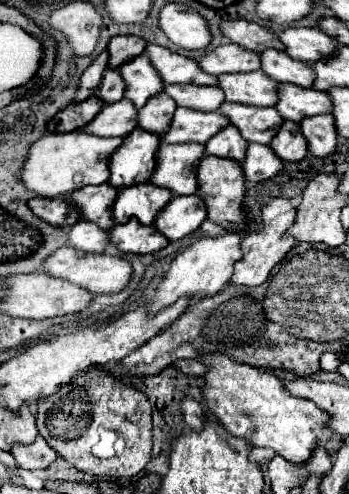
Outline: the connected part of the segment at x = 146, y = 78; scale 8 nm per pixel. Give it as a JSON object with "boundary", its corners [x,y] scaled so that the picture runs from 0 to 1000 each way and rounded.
{"boundary":[[[395,111],[372,128],[344,136],[344,148],[361,164],[361,196],[401,221],[430,196],[470,184],[464,156],[441,144],[430,119],[418,111]]]}

